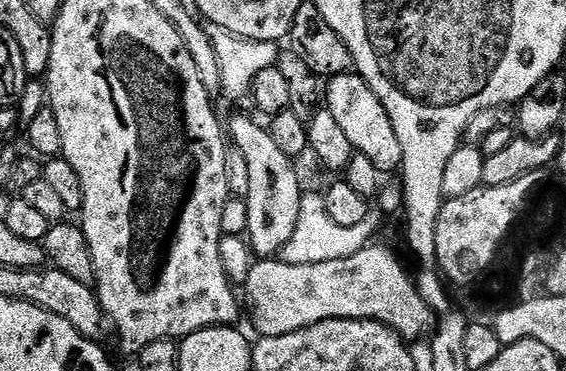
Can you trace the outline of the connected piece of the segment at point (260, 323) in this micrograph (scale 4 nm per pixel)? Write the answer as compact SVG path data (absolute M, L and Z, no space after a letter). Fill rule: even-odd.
M373 243L363 247L352 257L334 261L317 262L314 265L289 265L282 259L266 258L254 262L249 277L243 284L247 297L251 323L260 338L265 336L285 336L297 329L320 323L327 319L371 319L393 328L404 342L414 343L419 337L428 336L436 324L436 316L425 305L418 286L414 283L399 261L389 249Z

